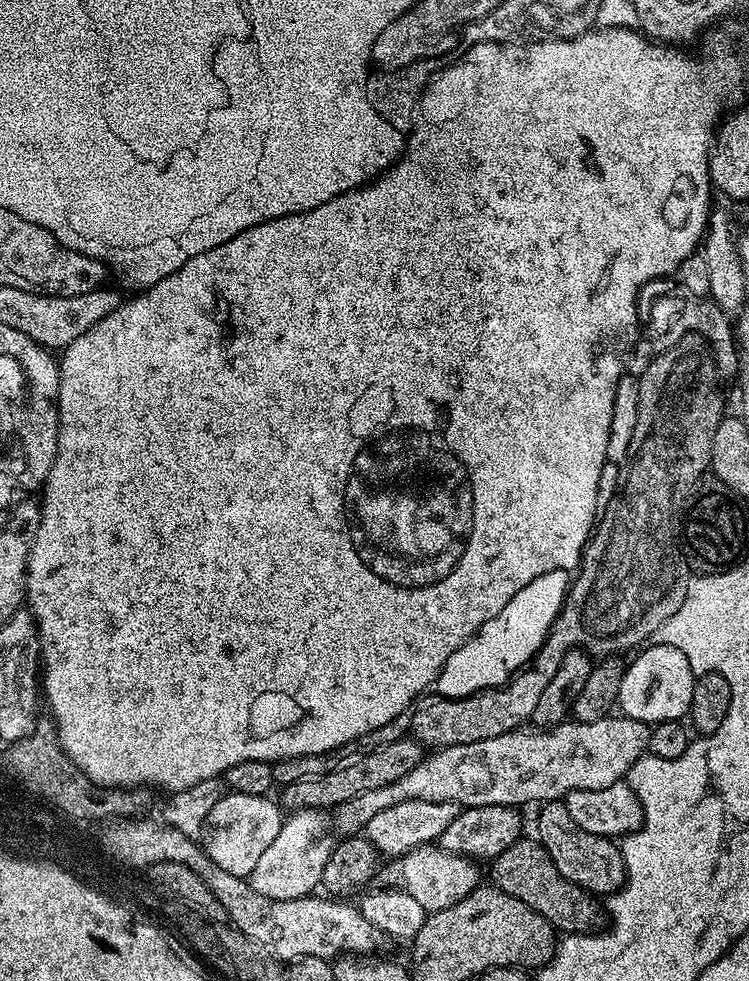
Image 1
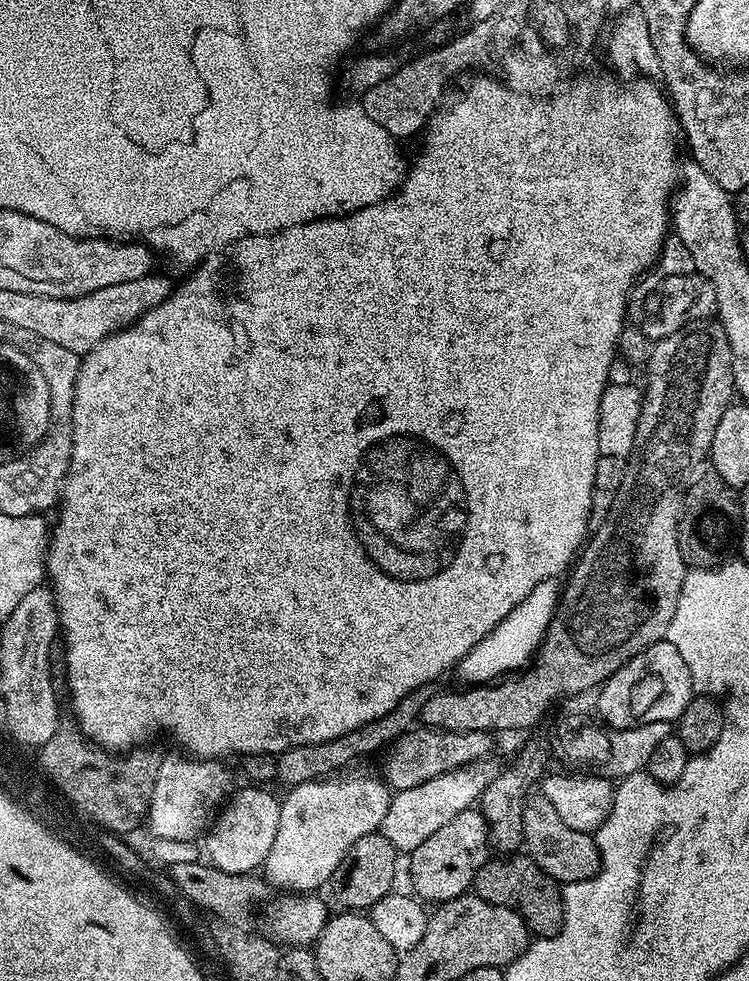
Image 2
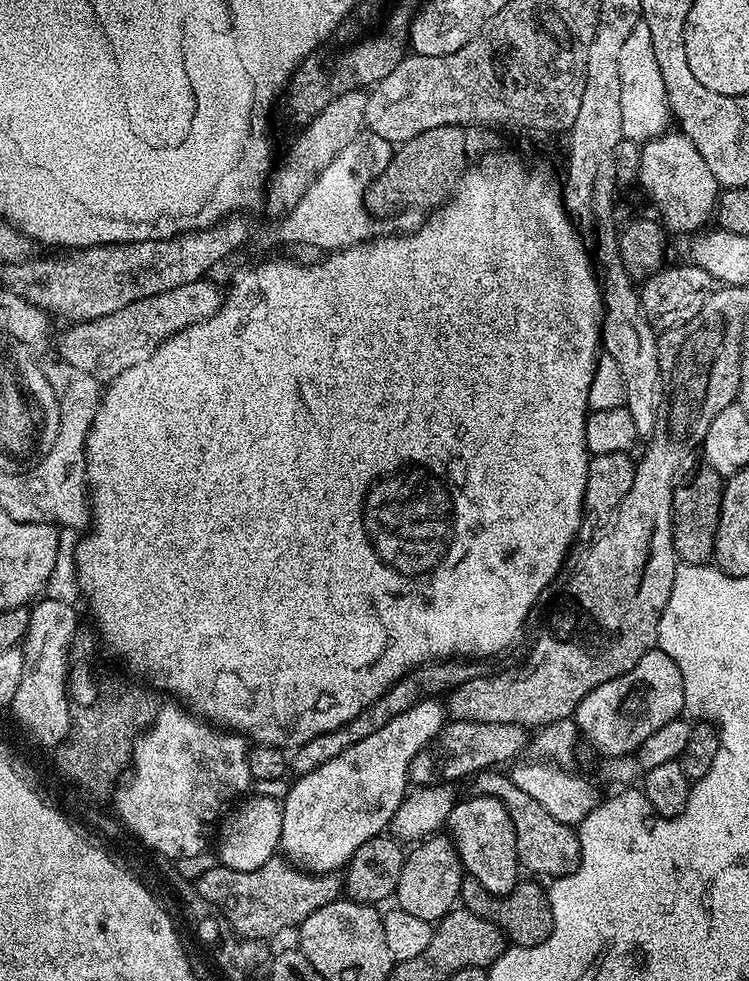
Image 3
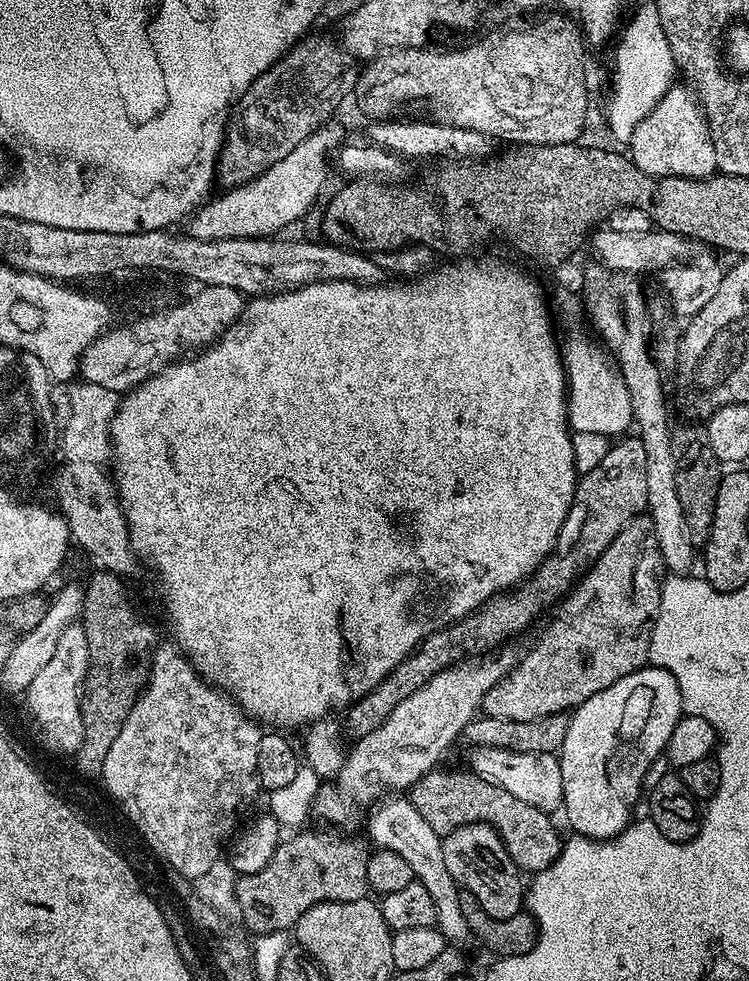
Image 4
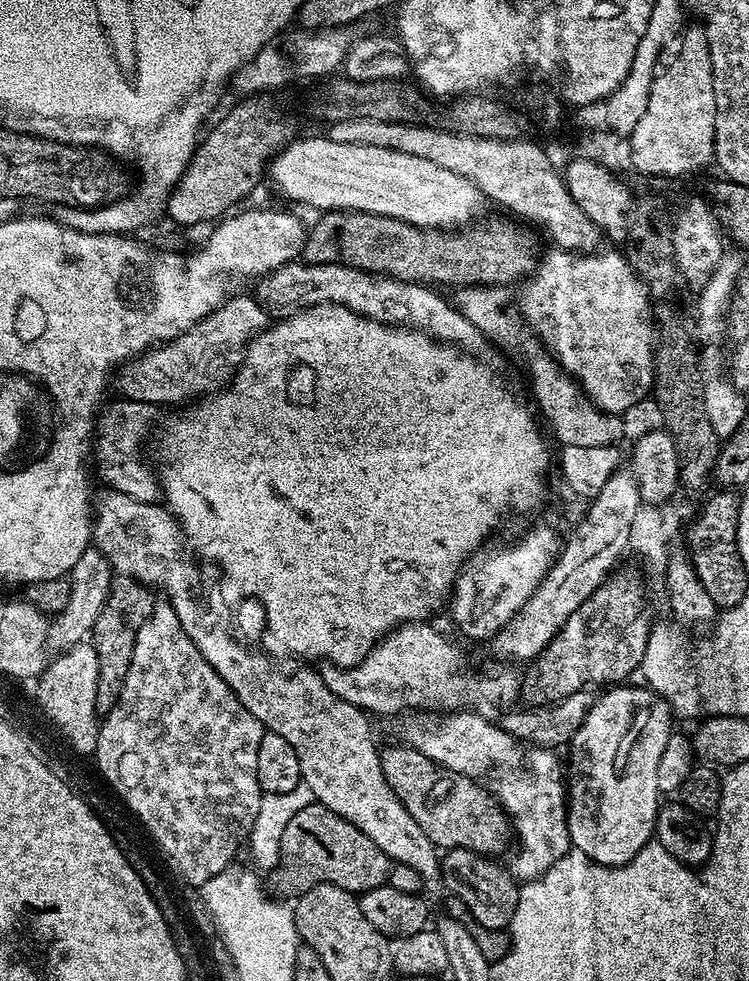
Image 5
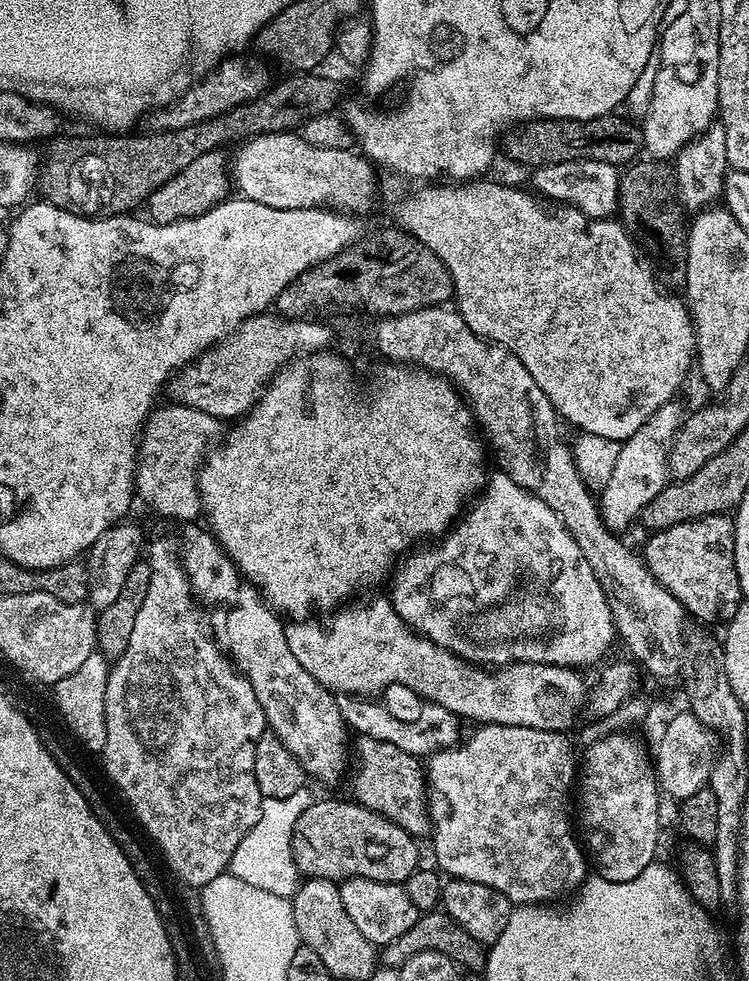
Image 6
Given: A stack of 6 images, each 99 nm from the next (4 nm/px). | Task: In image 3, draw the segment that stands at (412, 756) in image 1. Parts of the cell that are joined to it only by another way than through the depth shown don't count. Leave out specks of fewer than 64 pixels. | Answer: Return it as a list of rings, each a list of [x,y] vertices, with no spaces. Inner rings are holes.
[[[452,720],[445,725],[434,743],[414,758],[410,773],[411,783],[416,786],[427,786],[437,781],[457,782],[456,780],[462,779],[463,776],[472,778],[497,766],[504,766],[500,764],[511,765],[517,758],[525,755],[529,739],[529,729],[523,724]]]

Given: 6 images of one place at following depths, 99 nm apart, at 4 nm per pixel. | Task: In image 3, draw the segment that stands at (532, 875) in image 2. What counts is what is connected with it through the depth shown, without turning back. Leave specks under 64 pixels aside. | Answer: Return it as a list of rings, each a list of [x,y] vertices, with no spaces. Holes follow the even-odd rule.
[[[465,875],[460,884],[459,903],[468,912],[473,912],[490,922],[494,922],[515,947],[533,948],[542,942],[546,942],[546,938],[550,938],[552,933],[552,907],[548,901],[545,885],[540,885],[543,884],[540,882],[532,883],[536,884],[520,882],[508,895],[495,896],[474,877]]]

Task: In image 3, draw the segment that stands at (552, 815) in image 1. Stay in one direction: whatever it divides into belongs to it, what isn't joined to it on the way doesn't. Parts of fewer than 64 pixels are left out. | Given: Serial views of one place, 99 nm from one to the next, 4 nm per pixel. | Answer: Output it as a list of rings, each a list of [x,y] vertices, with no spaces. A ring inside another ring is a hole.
[[[489,770],[479,773],[474,780],[474,792],[477,796],[497,796],[505,804],[517,835],[517,854],[521,865],[525,869],[529,868],[536,878],[569,876],[580,865],[580,838],[577,829],[571,824],[558,822],[558,818],[553,818],[551,814],[546,814],[545,808],[535,798],[518,790],[518,786],[514,786],[511,779],[500,772],[503,771]]]

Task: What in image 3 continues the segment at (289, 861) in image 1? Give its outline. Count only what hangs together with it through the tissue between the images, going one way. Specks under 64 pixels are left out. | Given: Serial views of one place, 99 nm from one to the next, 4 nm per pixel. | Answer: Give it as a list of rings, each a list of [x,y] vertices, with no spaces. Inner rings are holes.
[[[439,699],[418,702],[406,714],[398,714],[378,734],[362,738],[343,754],[338,754],[326,766],[318,766],[310,774],[293,779],[288,797],[283,797],[282,834],[279,851],[297,868],[317,874],[336,874],[347,865],[348,860],[370,838],[381,835],[391,825],[398,806],[402,806],[410,791],[410,773],[414,758],[429,747],[446,725],[446,708]]]

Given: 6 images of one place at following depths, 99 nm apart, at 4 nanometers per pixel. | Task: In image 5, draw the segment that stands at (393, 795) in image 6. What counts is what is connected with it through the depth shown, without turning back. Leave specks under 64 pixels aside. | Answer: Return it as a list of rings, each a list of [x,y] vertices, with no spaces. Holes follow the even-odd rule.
[[[391,745],[381,749],[380,771],[400,804],[407,808],[438,850],[467,848],[490,856],[507,849],[500,844],[500,836],[496,836],[496,820],[503,820],[506,815],[496,816],[500,806],[486,790],[476,796],[482,786],[475,779],[438,767],[408,746]]]

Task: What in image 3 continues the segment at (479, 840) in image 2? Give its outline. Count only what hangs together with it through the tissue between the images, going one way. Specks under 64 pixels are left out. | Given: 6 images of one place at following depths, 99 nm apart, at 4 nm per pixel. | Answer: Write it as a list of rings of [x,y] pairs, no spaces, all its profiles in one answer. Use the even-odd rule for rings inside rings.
[[[437,834],[423,842],[417,843],[413,852],[404,857],[402,874],[398,874],[398,886],[394,897],[395,907],[422,918],[439,922],[457,907],[460,899],[460,884],[466,875],[460,863],[456,847],[447,835]]]

